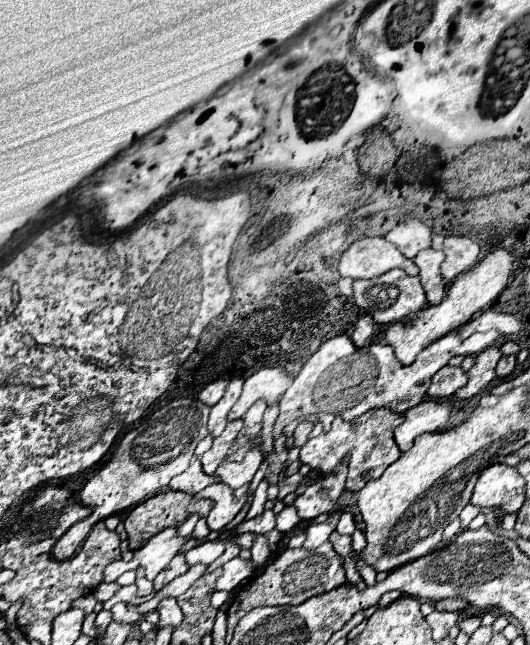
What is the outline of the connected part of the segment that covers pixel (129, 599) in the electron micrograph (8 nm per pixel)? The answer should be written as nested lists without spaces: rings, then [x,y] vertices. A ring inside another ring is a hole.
[[[134,584],[121,587],[121,589],[109,600],[103,603],[103,608],[110,610],[115,604],[123,602],[127,605],[139,605],[148,601],[153,597],[153,594],[146,597],[137,596],[137,589]]]

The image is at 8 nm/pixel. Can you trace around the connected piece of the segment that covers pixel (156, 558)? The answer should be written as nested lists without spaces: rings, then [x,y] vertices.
[[[169,527],[153,535],[141,549],[137,549],[135,557],[141,561],[141,567],[149,569],[149,579],[155,579],[157,573],[167,567],[167,563],[183,549],[189,539],[193,539],[193,535],[181,537],[175,527]]]

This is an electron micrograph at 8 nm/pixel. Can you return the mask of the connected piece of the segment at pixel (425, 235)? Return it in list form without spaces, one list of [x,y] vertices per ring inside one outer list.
[[[407,219],[407,221],[395,225],[385,235],[385,239],[395,243],[405,257],[413,259],[421,249],[431,247],[431,229],[425,223],[421,223],[419,219]]]

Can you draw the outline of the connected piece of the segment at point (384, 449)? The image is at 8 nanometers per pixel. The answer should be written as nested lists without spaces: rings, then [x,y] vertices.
[[[371,409],[363,413],[361,417],[353,419],[351,423],[345,423],[341,417],[335,419],[335,427],[321,433],[319,437],[309,439],[303,445],[303,453],[299,455],[301,463],[309,465],[311,469],[321,471],[323,475],[331,473],[331,469],[345,457],[351,455],[351,467],[349,467],[349,479],[347,489],[357,491],[361,489],[369,479],[381,477],[381,473],[401,455],[395,441],[393,441],[393,427],[403,421],[403,415],[393,413],[391,409]]]

